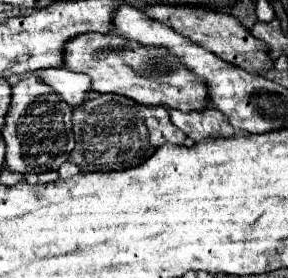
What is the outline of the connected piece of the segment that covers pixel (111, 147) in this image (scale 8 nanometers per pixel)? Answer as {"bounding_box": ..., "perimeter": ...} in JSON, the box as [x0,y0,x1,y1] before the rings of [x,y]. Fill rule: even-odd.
{"bounding_box":[67,95,187,173],"perimeter":[[[91,95],[85,103],[73,109],[73,121],[77,141],[67,161],[79,165],[83,173],[123,171],[127,167],[143,163],[163,143],[183,145],[187,137],[179,129],[175,129],[169,119],[169,109],[165,105],[139,105],[119,95]],[[111,111],[115,111],[115,125],[113,117],[109,115]]]}

